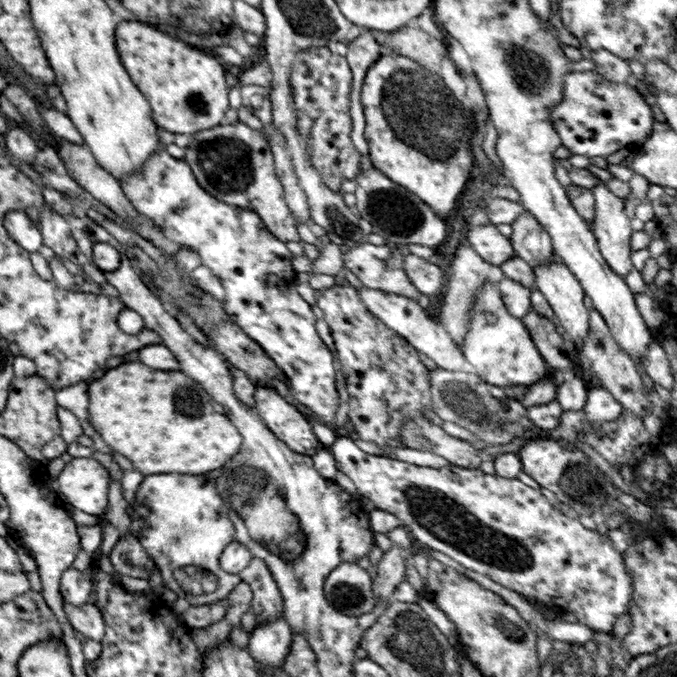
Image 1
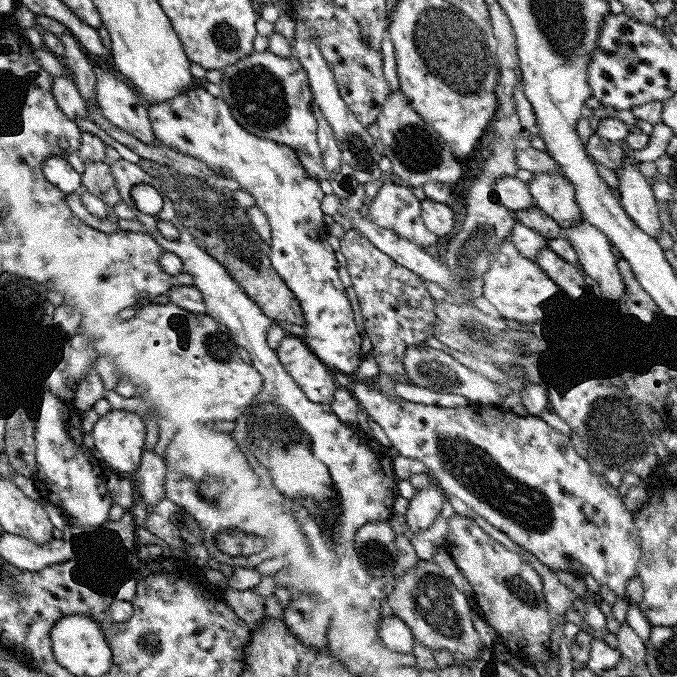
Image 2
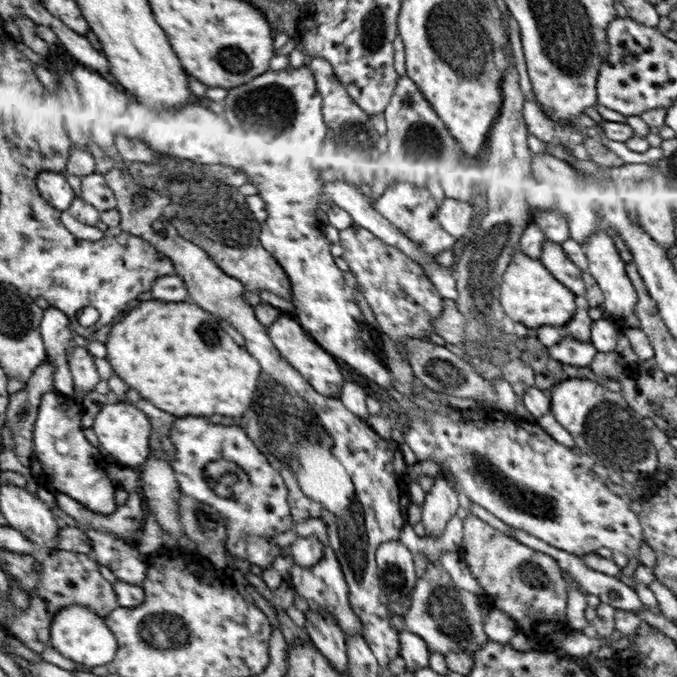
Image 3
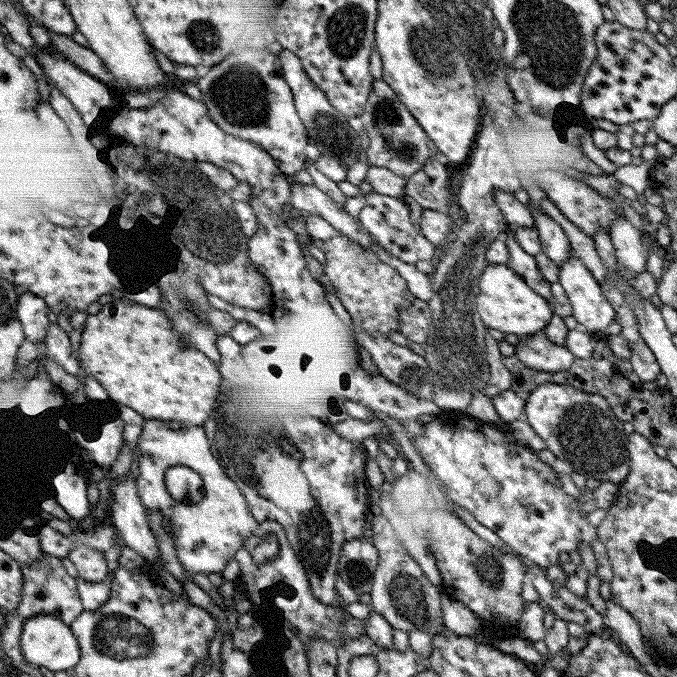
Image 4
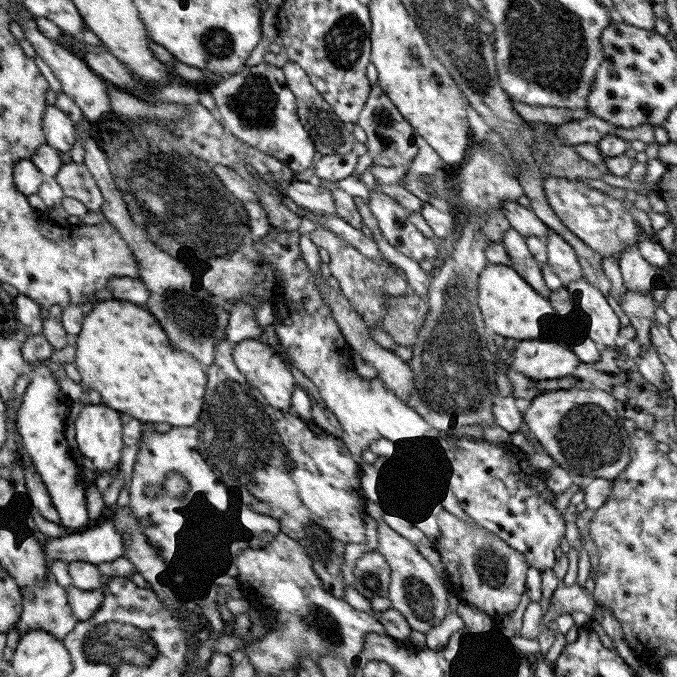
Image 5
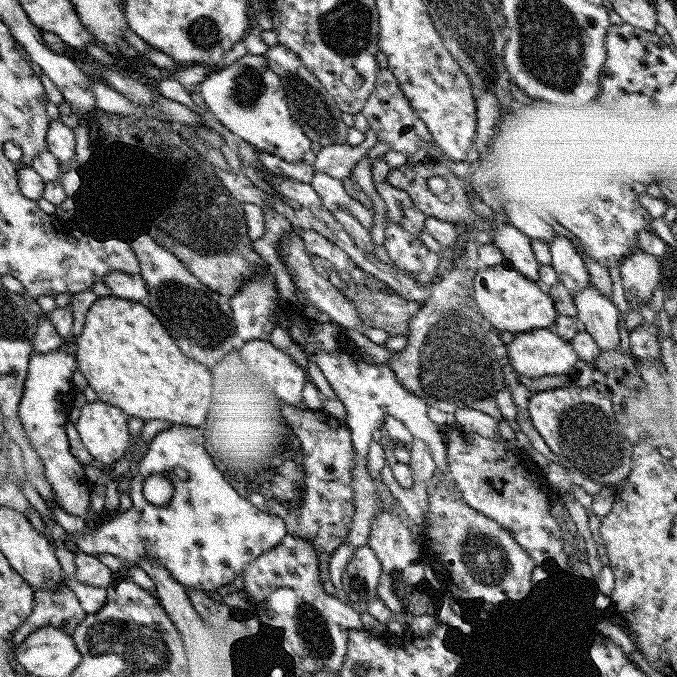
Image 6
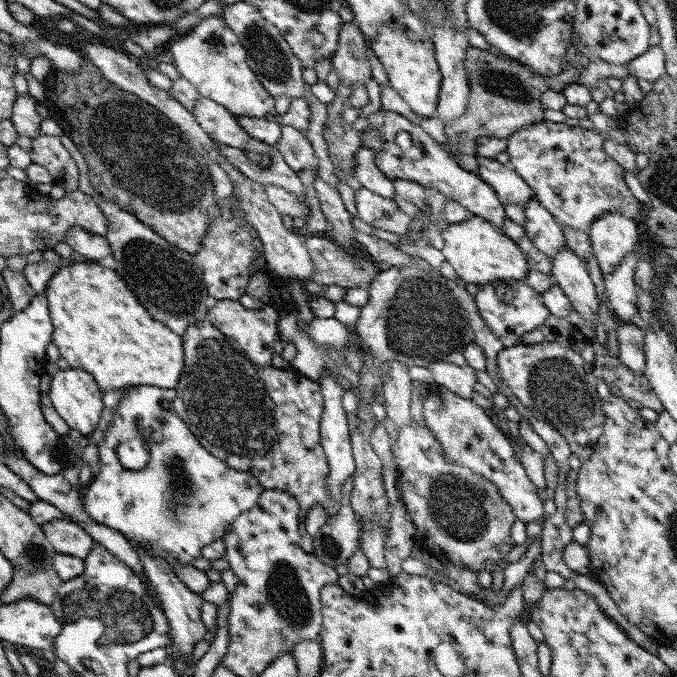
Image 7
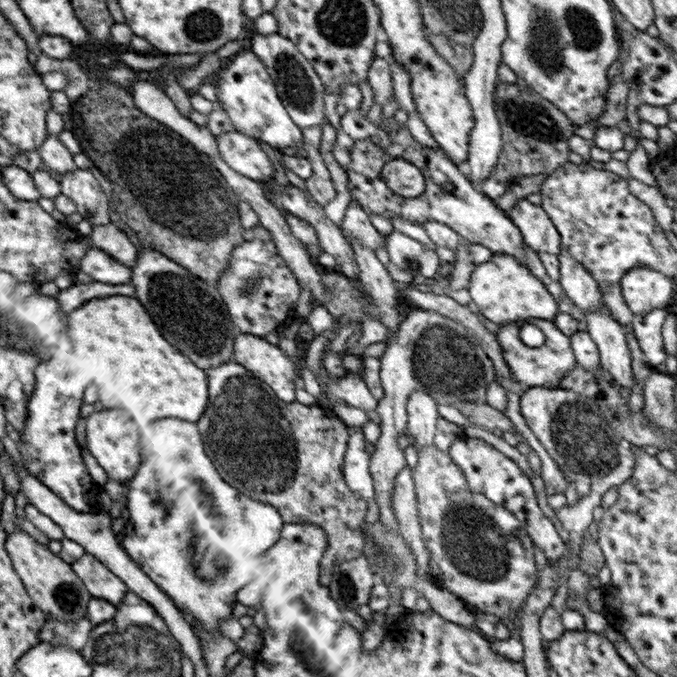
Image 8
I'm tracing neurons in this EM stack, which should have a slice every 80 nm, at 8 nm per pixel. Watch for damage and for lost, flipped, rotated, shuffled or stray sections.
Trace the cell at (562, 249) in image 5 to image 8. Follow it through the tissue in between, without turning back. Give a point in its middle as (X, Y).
(581, 286)

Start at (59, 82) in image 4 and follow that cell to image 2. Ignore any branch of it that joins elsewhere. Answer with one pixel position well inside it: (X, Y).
(119, 104)

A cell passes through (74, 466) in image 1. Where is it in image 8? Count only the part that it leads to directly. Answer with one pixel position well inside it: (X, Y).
(109, 440)

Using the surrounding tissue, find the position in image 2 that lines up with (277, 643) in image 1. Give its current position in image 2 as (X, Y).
(320, 605)

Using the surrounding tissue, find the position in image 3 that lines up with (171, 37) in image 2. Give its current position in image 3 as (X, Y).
(171, 56)

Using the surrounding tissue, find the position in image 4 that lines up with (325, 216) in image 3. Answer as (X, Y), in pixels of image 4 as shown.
(306, 228)

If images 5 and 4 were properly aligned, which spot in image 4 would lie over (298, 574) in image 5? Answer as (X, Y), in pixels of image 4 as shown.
(295, 577)

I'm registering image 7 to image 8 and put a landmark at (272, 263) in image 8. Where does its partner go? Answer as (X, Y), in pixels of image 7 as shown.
(245, 228)

